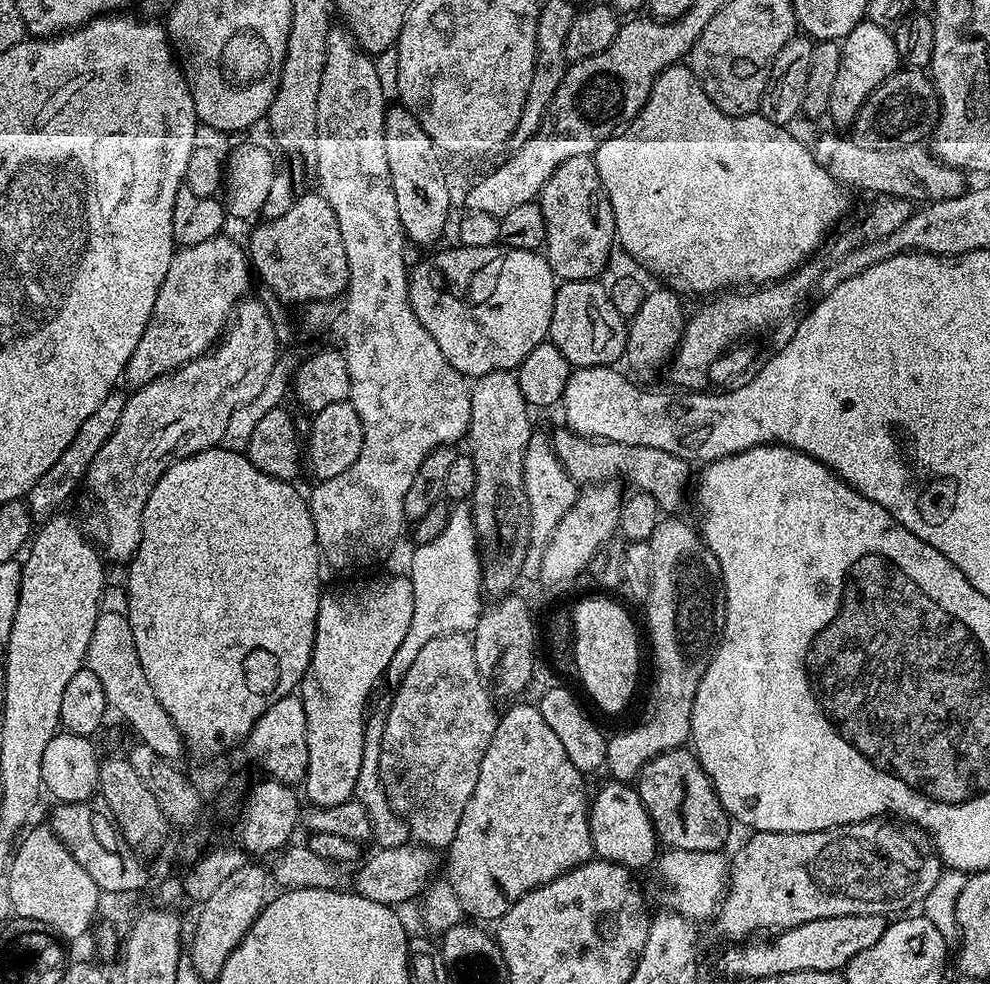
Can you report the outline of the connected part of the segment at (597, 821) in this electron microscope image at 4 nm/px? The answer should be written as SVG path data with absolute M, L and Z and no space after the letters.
M609 779L591 797L588 806L588 821L592 835L592 847L595 855L623 868L637 870L655 861L658 856L658 841L652 819L648 816L642 798L631 783Z

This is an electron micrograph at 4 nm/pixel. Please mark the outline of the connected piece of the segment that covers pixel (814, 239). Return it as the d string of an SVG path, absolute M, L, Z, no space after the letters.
M683 63L671 64L666 70L662 70L662 74L656 76L654 86L648 95L648 101L642 106L640 111L634 119L628 124L624 125L619 132L615 132L610 138L606 138L606 142L602 142L602 146L598 146L594 153L594 159L598 166L598 174L602 178L602 186L606 190L606 194L610 198L610 206L614 210L614 226L616 227L616 238L619 247L624 247L628 251L628 256L632 260L637 260L642 267L648 272L653 272L657 276L657 281L663 282L667 287L671 288L673 292L679 294L681 297L689 298L688 296L704 296L700 298L708 298L713 294L719 294L725 290L744 290L749 286L763 286L765 284L775 284L777 280L782 280L789 276L791 272L796 271L801 264L807 264L813 259L812 256L820 248L820 243L828 236L828 231L843 218L848 212L848 196L850 196L849 189L844 185L838 183L835 178L820 163L816 161L816 153L811 147L808 148L796 136L791 136L788 133L787 127L770 122L764 116L753 114L750 116L728 116L722 110L718 110L718 106L714 106L714 102L710 102L710 98L706 94L706 90L702 90L702 86L698 82L698 78L692 73L691 68L685 66Z

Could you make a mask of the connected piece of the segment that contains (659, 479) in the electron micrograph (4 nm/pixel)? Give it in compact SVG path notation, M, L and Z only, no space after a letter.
M567 426L559 427L550 432L552 449L558 462L562 462L566 474L570 474L570 478L576 481L577 485L587 486L621 480L625 485L633 484L631 487L635 491L653 496L660 509L668 514L675 513L672 511L683 502L684 491L688 488L689 461L661 448L626 446L609 440L592 440L588 436L579 436Z

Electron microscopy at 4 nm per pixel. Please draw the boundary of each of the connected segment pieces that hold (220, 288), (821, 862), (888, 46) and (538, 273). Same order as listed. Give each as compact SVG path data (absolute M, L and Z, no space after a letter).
M228 234L198 242L198 246L180 248L173 255L170 270L166 270L166 278L162 278L162 286L158 290L158 298L150 314L150 322L146 330L142 330L142 338L138 338L138 346L134 346L134 354L124 367L123 379L129 380L133 389L138 389L209 351L223 337L237 304L249 295L248 272L250 276L250 260L245 249L241 245L239 248Z
M877 818L854 822L853 824L839 824L833 828L818 830L817 832L752 832L749 837L749 840L737 850L736 857L731 857L730 883L718 909L718 915L714 920L717 930L724 936L733 936L731 939L736 942L743 941L753 934L763 933L760 932L763 928L783 930L806 922L814 922L818 918L838 918L839 916L857 916L858 914L884 916L889 914L888 912L894 911L907 896L912 896L915 892L921 897L930 894L931 887L934 886L934 882L938 882L942 871L942 861L937 856L935 847L924 829L915 827L908 822L897 822L892 818Z
M862 23L854 26L850 34L840 44L842 62L838 66L838 78L834 81L834 91L830 94L828 116L837 124L837 129L844 130L856 121L858 110L886 82L892 73L901 67L900 55L896 49L896 37L889 29L877 24Z
M455 246L445 252L428 256L417 268L411 269L408 277L410 306L426 326L430 338L438 342L438 350L465 378L479 378L491 372L507 372L519 368L520 364L534 350L534 346L548 340L550 318L554 314L554 298L558 277L548 265L547 255L539 251L518 250L501 246Z

